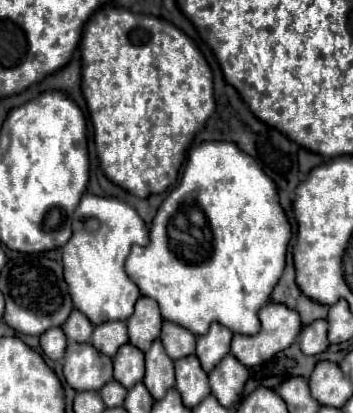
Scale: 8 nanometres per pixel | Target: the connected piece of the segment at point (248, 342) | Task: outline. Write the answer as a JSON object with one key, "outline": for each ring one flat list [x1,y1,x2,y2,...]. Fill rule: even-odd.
{"outline":[[266,304,260,312,262,328,254,336,236,334,230,344,230,354,236,356,246,368,254,368,274,354,286,350,294,338,300,334,298,312,290,312,290,308,282,308,282,304]]}

